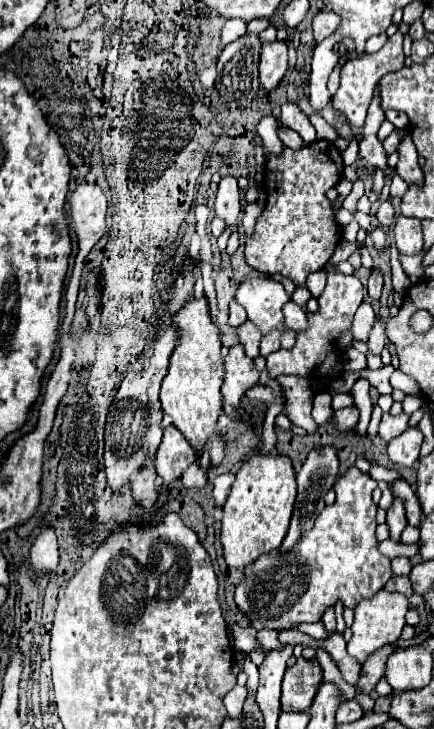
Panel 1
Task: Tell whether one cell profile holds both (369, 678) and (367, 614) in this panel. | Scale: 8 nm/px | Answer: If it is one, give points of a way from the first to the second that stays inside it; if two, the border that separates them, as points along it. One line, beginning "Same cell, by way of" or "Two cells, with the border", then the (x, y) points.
Two cells, with the border (361, 666), (375, 651), (388, 644), (392, 644)

